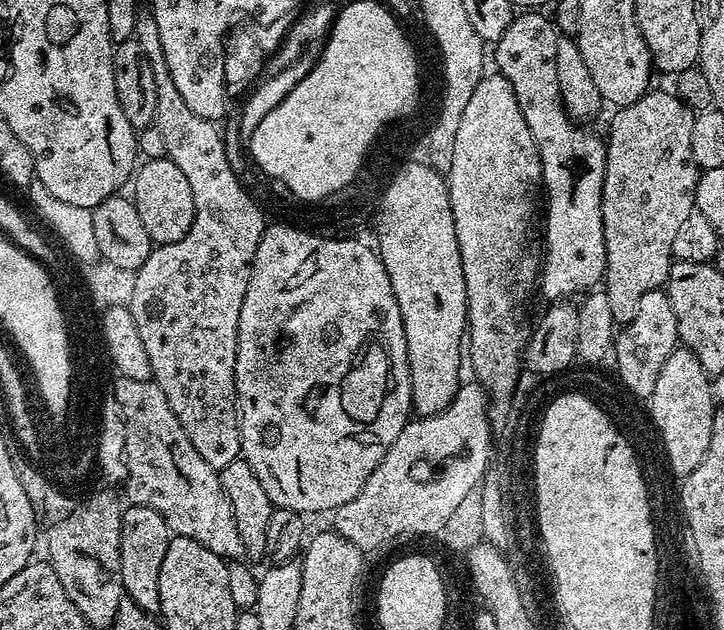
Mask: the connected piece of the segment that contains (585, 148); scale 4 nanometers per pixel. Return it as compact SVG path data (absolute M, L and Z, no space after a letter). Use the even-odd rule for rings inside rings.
M532 10L529 12L517 15L506 30L506 34L502 34L502 38L495 41L494 48L496 48L496 64L499 75L508 79L510 86L514 90L514 94L518 98L518 106L522 110L522 118L526 118L526 126L530 126L530 134L534 134L534 142L538 146L538 154L542 162L542 170L544 171L544 178L542 181L543 191L546 193L546 204L548 200L548 217L544 220L544 248L542 244L542 271L538 281L539 291L544 291L544 296L548 302L560 302L565 298L576 298L581 294L587 293L589 290L595 289L597 285L604 279L604 267L606 266L606 246L604 245L604 227L602 226L602 186L604 185L604 175L606 174L606 154L608 149L605 141L600 140L592 132L587 132L587 127L581 126L577 121L569 116L564 109L564 103L560 97L560 87L558 86L558 70L555 65L555 55L557 53L557 38L560 35L555 23L546 17L545 13L540 10Z

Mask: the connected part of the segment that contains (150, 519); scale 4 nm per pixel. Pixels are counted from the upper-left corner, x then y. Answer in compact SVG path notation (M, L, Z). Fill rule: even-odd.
M128 506L120 517L120 569L127 599L133 600L143 612L159 613L160 587L158 574L162 570L162 558L166 558L166 550L170 533L162 514L149 508Z

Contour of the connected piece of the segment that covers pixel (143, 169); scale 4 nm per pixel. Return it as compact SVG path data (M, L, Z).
M145 159L135 169L131 188L130 196L138 210L138 218L142 218L142 226L146 226L146 234L153 245L173 244L188 233L194 222L194 194L190 194L190 182L186 182L186 174L182 174L172 160Z

